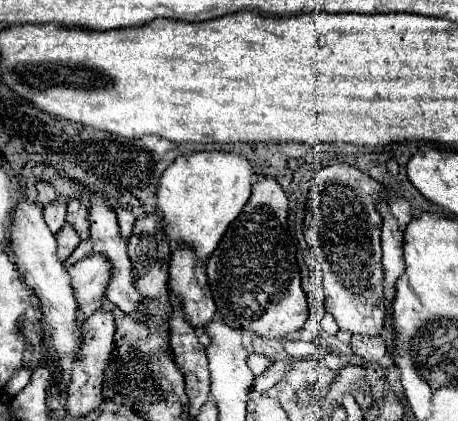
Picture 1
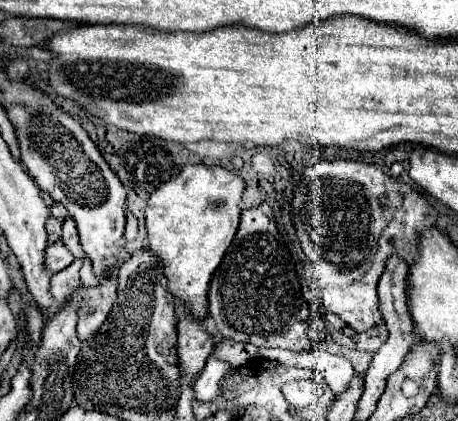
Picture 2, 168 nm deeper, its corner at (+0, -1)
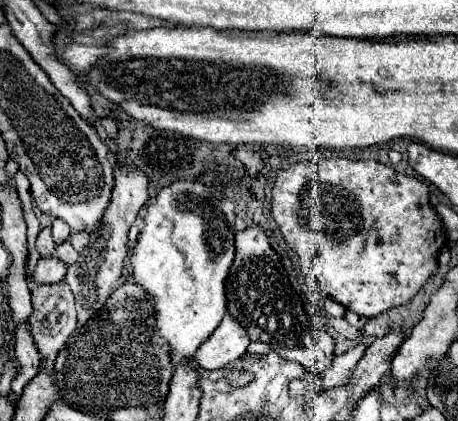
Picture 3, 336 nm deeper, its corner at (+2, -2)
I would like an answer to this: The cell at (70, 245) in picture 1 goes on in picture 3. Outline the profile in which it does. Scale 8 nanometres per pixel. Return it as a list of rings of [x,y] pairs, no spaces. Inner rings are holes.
[[[42,256],[34,270],[34,282],[36,284],[54,284],[64,280],[66,276],[66,264],[60,262],[56,256]]]

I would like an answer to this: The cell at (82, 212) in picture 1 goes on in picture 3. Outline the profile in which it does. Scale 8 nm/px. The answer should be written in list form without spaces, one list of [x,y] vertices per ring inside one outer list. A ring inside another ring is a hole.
[[[66,240],[66,242],[62,242],[62,244],[58,244],[58,248],[56,248],[54,256],[56,256],[56,258],[60,258],[66,266],[72,266],[72,264],[78,260],[78,252],[72,248],[72,244],[70,244],[68,240]]]

